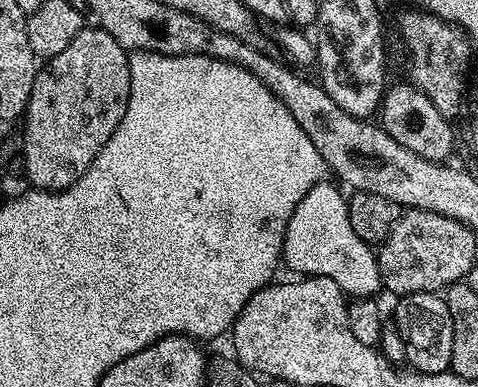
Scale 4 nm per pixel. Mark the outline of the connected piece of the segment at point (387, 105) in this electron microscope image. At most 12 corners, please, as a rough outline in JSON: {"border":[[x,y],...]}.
{"border":[[411,82],[384,92],[379,126],[426,161],[451,160],[452,127]]}

